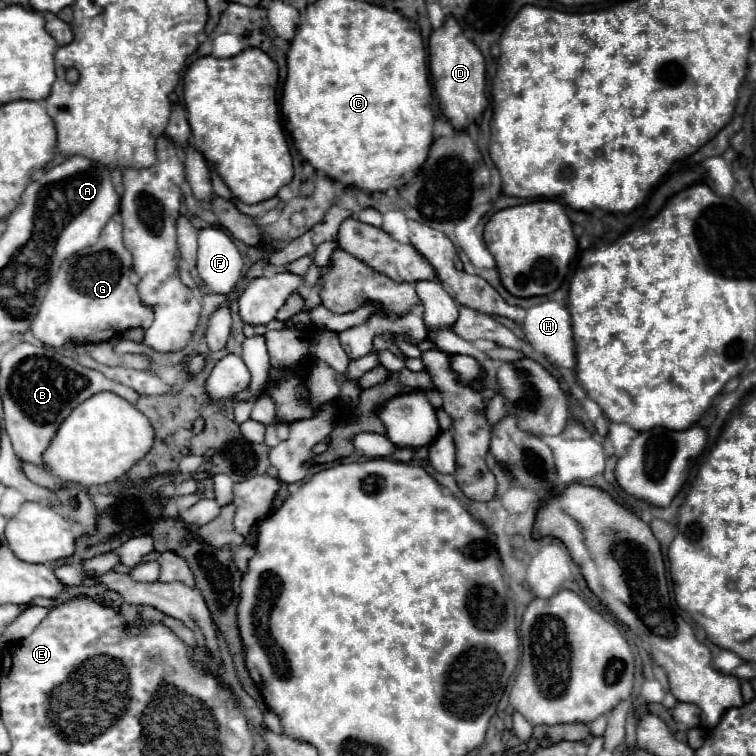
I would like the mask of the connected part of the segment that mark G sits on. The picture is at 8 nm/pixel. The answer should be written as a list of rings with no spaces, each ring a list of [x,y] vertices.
[[[116,214],[108,220],[94,246],[70,256],[60,266],[28,332],[46,346],[62,348],[66,340],[78,344],[102,342],[130,328],[148,328],[152,308],[140,304],[136,286],[130,282],[130,268],[132,256],[122,242],[122,218]]]

